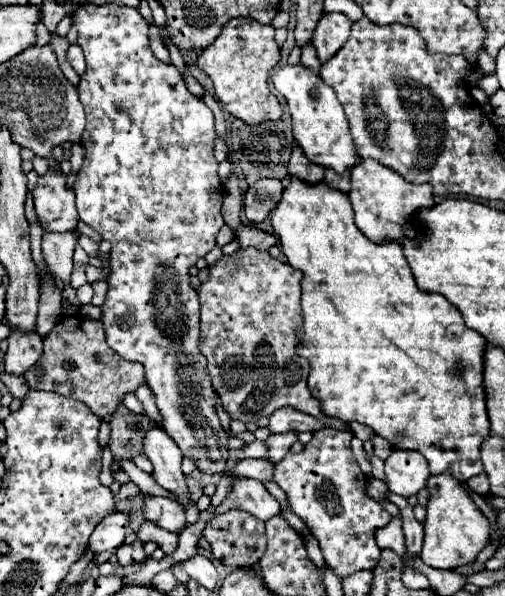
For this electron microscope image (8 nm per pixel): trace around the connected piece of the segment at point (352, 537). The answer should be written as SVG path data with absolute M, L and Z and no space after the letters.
M324 428L314 432L312 442L300 454L288 452L274 466L274 482L284 490L292 510L304 520L310 534L318 540L328 568L342 580L358 570L374 570L380 548L374 532L390 522L390 514L366 494L368 478L360 472L352 450L352 434L346 430Z

